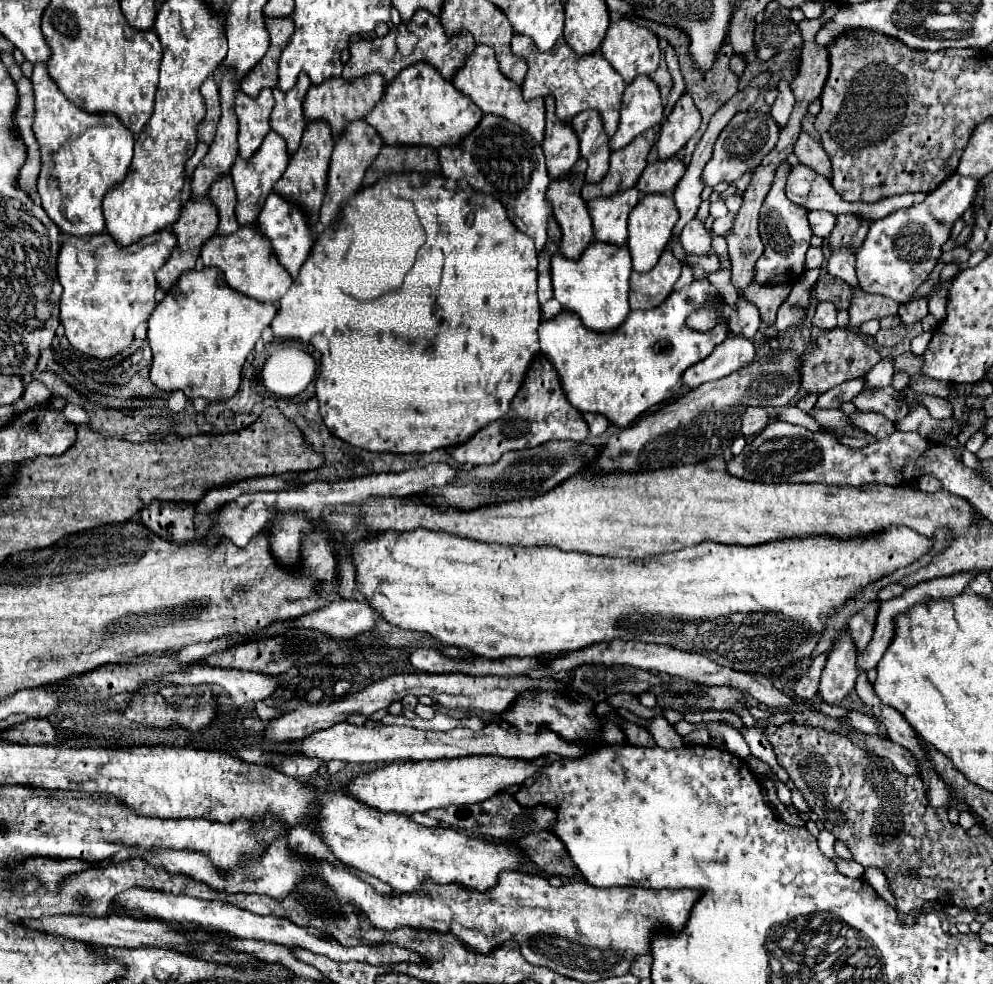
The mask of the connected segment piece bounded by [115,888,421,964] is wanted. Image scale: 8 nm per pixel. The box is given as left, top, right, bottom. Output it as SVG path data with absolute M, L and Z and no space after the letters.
M131 888L125 890L123 894L119 894L119 898L115 900L117 906L123 908L137 908L149 916L157 916L163 922L175 926L175 924L189 924L189 926L203 926L203 928L213 928L213 930L221 930L221 932L229 932L233 938L253 938L253 940L263 940L263 942L273 942L273 944L283 944L287 948L293 946L301 946L307 948L315 954L323 954L331 960L337 962L349 962L349 960L357 960L357 962L369 962L369 964L395 964L395 962L421 962L421 956L393 946L393 944L381 944L381 946L355 946L355 948L343 948L337 940L329 938L329 936L321 936L321 934L309 934L305 928L295 926L293 922L289 922L287 918L279 918L279 916L257 916L251 914L247 910L241 910L233 904L221 902L221 900L199 900L199 898L191 898L191 896L173 896L167 892L159 892L159 890L145 890L145 888Z

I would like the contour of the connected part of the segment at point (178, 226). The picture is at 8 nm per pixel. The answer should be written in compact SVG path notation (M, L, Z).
M203 196L203 198L191 198L183 204L181 208L181 216L179 220L173 224L173 234L177 236L177 246L173 250L173 254L169 256L169 260L157 270L157 284L159 288L163 288L165 292L179 280L179 276L187 270L193 270L195 268L195 262L199 258L199 252L201 252L201 246L203 242L217 232L217 224L219 224L219 218L217 218L217 208L213 206L213 202L209 202L209 196Z

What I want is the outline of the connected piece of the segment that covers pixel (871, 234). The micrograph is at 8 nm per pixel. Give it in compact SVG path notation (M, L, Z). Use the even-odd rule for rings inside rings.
M959 174L949 176L937 190L929 192L925 202L897 210L883 220L871 222L867 238L857 252L857 278L865 292L887 296L899 304L915 300L917 288L929 280L933 268L939 262L941 246L949 240L953 224L971 206L977 182Z

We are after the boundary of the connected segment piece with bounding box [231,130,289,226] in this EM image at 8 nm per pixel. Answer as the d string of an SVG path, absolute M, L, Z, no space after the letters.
M273 130L265 136L263 144L259 146L259 150L249 160L237 158L233 162L231 178L233 178L235 190L237 190L237 208L235 208L235 214L237 214L237 222L241 226L253 224L259 218L259 212L261 212L261 208L265 204L265 198L271 194L273 184L281 178L281 174L285 172L287 164L289 164L289 152L287 152L285 140L281 136L277 136Z

